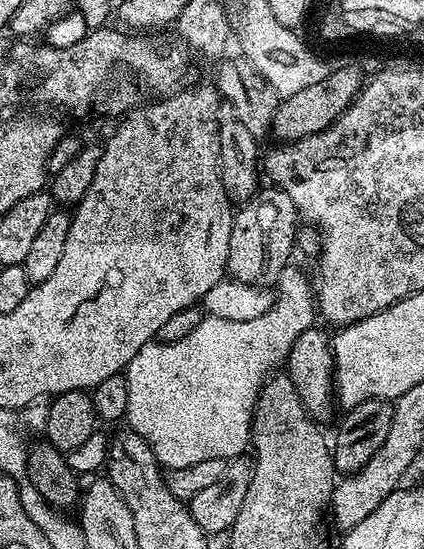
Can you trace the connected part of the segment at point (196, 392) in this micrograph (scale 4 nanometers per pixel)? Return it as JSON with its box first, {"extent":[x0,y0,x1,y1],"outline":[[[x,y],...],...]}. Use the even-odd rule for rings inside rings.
{"extent":[126,264,318,471],"outline":[[[296,264],[282,268],[282,276],[278,276],[274,294],[271,308],[262,312],[258,320],[218,320],[204,316],[189,334],[173,342],[148,342],[140,349],[138,356],[130,360],[126,371],[126,388],[130,388],[127,429],[142,436],[169,471],[189,468],[202,460],[235,460],[245,453],[244,449],[249,449],[252,413],[264,381],[274,368],[287,363],[290,348],[294,348],[294,340],[298,340],[302,332],[318,322],[318,302],[314,297],[313,283],[312,286],[308,283],[307,276]]]}

